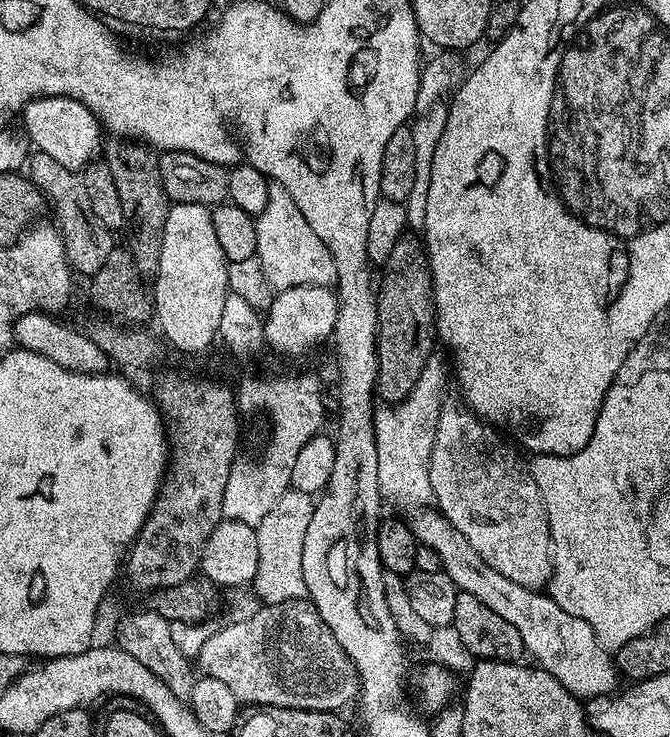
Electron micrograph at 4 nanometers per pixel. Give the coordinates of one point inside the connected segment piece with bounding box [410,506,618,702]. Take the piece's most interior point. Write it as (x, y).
(568, 649)

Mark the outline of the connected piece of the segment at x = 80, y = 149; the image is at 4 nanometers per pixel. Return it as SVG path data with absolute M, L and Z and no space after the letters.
M40 96L29 102L22 113L23 131L36 152L45 152L66 170L79 173L101 155L102 125L82 102L69 96Z

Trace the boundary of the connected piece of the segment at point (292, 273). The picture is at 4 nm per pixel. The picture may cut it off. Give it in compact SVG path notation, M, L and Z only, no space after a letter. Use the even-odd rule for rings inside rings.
M270 183L269 198L266 208L260 216L255 217L257 228L257 250L255 257L262 266L262 274L268 279L268 286L273 290L283 290L307 284L332 286L336 283L336 267L330 250L310 230L310 222L302 218L302 210L294 206L294 198L286 186Z

